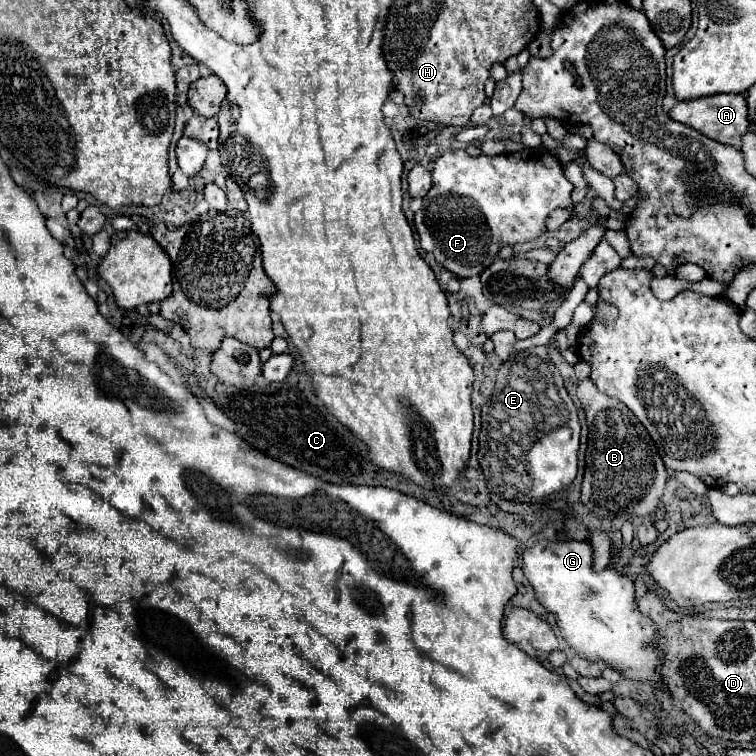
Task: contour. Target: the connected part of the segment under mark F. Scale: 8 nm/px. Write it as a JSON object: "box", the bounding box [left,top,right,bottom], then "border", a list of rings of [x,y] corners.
{"box":[415,149,573,277],"border":[[[463,149],[447,151],[433,163],[433,187],[423,197],[421,209],[415,213],[415,227],[421,239],[421,249],[431,251],[435,259],[455,277],[481,275],[493,263],[499,249],[505,245],[527,243],[545,231],[545,221],[553,209],[573,209],[573,183],[563,175],[561,161],[549,149],[521,149],[495,157],[471,157]]]}

